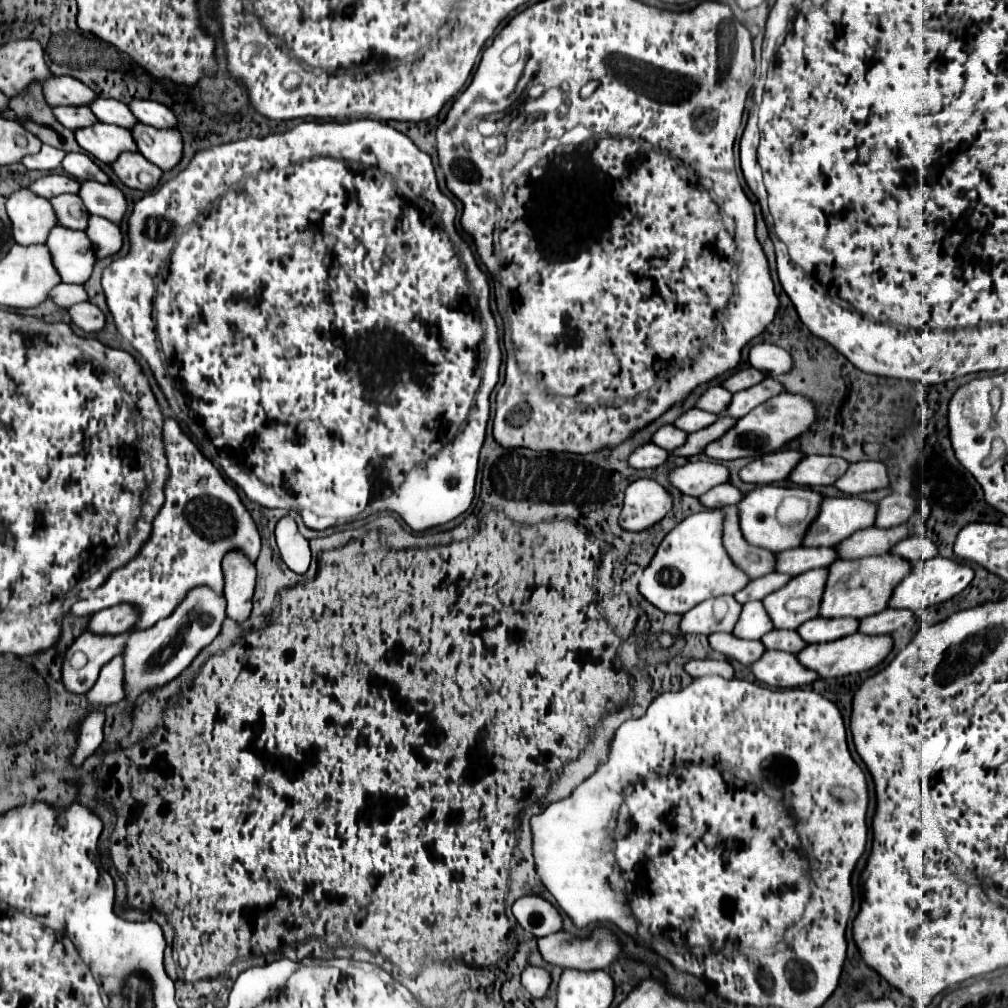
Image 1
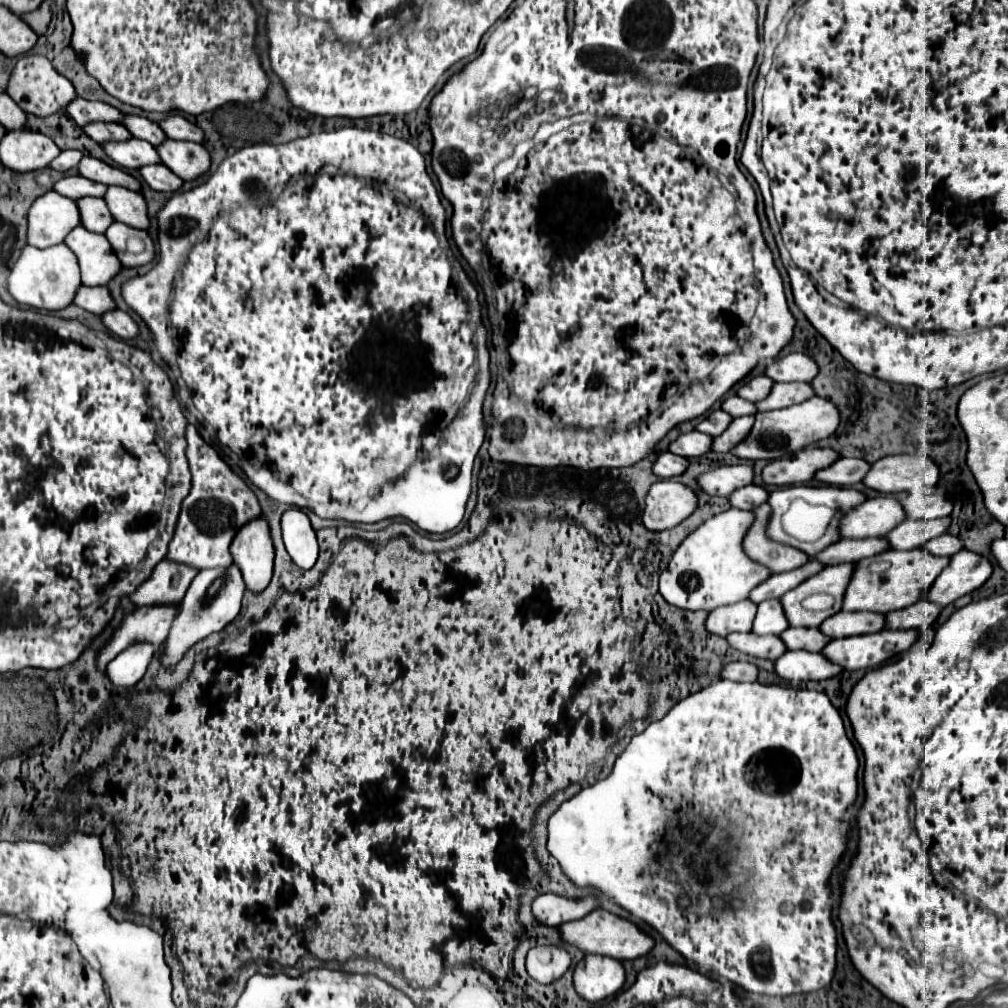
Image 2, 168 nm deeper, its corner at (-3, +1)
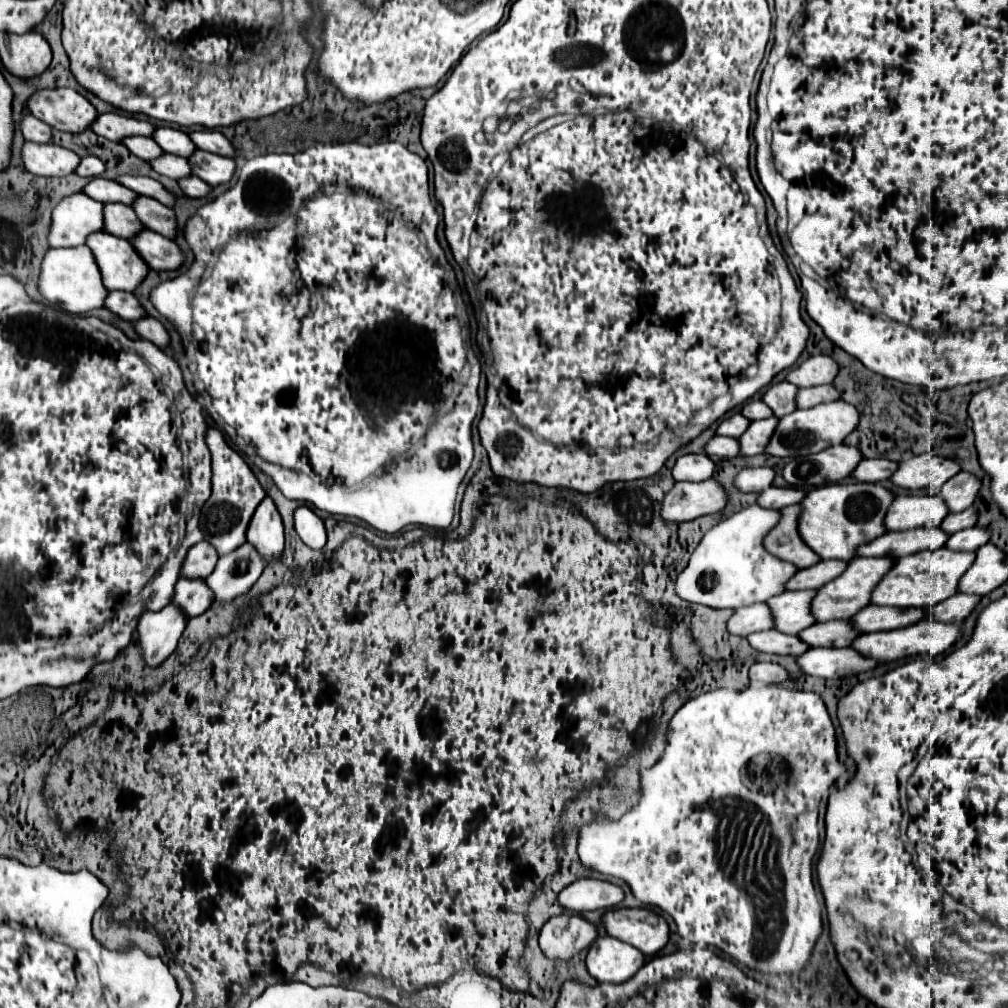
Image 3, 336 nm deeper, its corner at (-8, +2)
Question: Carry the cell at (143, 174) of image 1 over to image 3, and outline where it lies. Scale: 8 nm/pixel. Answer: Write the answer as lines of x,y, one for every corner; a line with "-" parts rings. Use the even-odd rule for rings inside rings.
186,177
186,179
180,179
178,185
182,187
182,191
188,195
188,197
194,197
194,199
200,199
200,197
206,197
212,187
208,183
204,183
200,177

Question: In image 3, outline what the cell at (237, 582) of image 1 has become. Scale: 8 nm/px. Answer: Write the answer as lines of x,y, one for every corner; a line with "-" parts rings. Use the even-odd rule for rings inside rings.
266,497
258,505
258,509
250,521
248,543
252,543
262,553
266,563
272,561
276,555
280,555
284,549
282,517
270,497

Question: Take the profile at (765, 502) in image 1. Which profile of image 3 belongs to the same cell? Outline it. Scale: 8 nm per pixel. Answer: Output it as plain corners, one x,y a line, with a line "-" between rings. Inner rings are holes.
834,483
810,489
800,503
804,507
798,523
800,535
822,559
852,561
856,559
852,551
856,551
860,543
870,543
876,535
884,535
884,511
888,511
894,497
896,495
880,483

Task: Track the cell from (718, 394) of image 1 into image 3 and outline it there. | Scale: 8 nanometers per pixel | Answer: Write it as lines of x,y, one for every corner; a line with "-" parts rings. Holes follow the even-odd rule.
758,399
758,401
750,401
748,405
744,405
740,413
742,413
746,419
750,419
750,421
766,419
766,417
772,417
772,415
774,415
772,409
768,409
760,399

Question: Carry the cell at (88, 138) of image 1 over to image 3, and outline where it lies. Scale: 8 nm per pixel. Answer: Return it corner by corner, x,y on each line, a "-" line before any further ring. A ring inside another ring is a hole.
166,153
154,161
150,161
152,169
158,171
160,175
166,175
170,179
184,179
184,177
190,177
192,171
190,171
190,163
188,159
184,157
178,157
178,155
172,155
172,153

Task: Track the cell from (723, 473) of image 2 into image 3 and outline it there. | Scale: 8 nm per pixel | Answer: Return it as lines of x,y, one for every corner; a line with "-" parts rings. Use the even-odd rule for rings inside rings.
750,467
740,471
736,477
736,487
744,493
760,493
772,485
774,475
776,473
770,467

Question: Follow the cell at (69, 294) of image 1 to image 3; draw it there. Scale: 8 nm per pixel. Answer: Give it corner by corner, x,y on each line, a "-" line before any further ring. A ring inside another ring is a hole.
110,291
104,307
108,307
110,311
114,311
116,315
128,321
138,321
148,315
146,309
140,305
140,301
134,297
134,293
126,293
126,291

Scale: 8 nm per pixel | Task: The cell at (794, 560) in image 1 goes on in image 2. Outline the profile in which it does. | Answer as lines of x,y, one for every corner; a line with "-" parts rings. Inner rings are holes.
863,538
863,540
839,540
819,554
815,554
813,560
819,560
821,564
843,564
843,562
859,562
861,558
875,556
879,552
887,550
885,538

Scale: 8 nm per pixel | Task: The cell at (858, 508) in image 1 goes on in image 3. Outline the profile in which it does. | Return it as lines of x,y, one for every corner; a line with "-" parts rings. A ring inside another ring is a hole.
902,495
896,497
886,515
888,531
904,531
916,527
940,527
948,515
948,507
940,495

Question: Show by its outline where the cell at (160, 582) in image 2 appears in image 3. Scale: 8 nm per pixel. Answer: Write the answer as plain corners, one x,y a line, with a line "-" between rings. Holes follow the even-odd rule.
202,541
202,543
194,545
188,551
188,557
182,565
182,577
206,579
214,571
218,557
220,555
216,555
216,549
208,541

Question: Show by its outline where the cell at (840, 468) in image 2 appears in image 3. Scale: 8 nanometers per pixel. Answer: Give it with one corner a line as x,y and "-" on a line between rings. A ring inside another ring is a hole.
864,459
854,469
854,477
864,483
880,483
892,477
892,471
896,471
896,461
888,459

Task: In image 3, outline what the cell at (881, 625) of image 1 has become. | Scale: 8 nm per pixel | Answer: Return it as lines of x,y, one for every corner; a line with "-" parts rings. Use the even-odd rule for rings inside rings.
956,593
950,599
946,599
944,603
938,603
932,607
934,619
942,621
942,623
960,623
976,609
980,599
982,599
980,595

